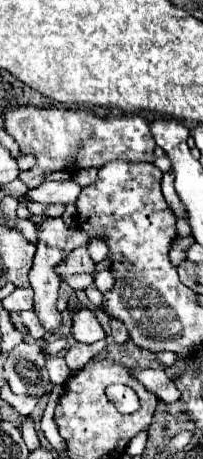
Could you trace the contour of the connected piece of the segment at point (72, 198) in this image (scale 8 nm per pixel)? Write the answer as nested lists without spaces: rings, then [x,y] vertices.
[[[69,179],[69,181],[45,181],[43,185],[39,185],[35,189],[29,189],[25,193],[25,197],[35,201],[35,203],[73,205],[73,203],[77,203],[79,193],[81,193],[79,183]]]

